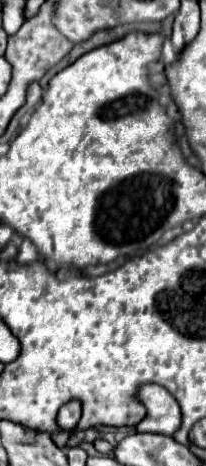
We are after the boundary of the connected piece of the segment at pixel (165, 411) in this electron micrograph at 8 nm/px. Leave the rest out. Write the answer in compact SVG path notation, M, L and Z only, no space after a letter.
M143 385L139 399L145 405L147 414L136 426L141 433L173 435L181 425L181 409L173 395L161 385Z

